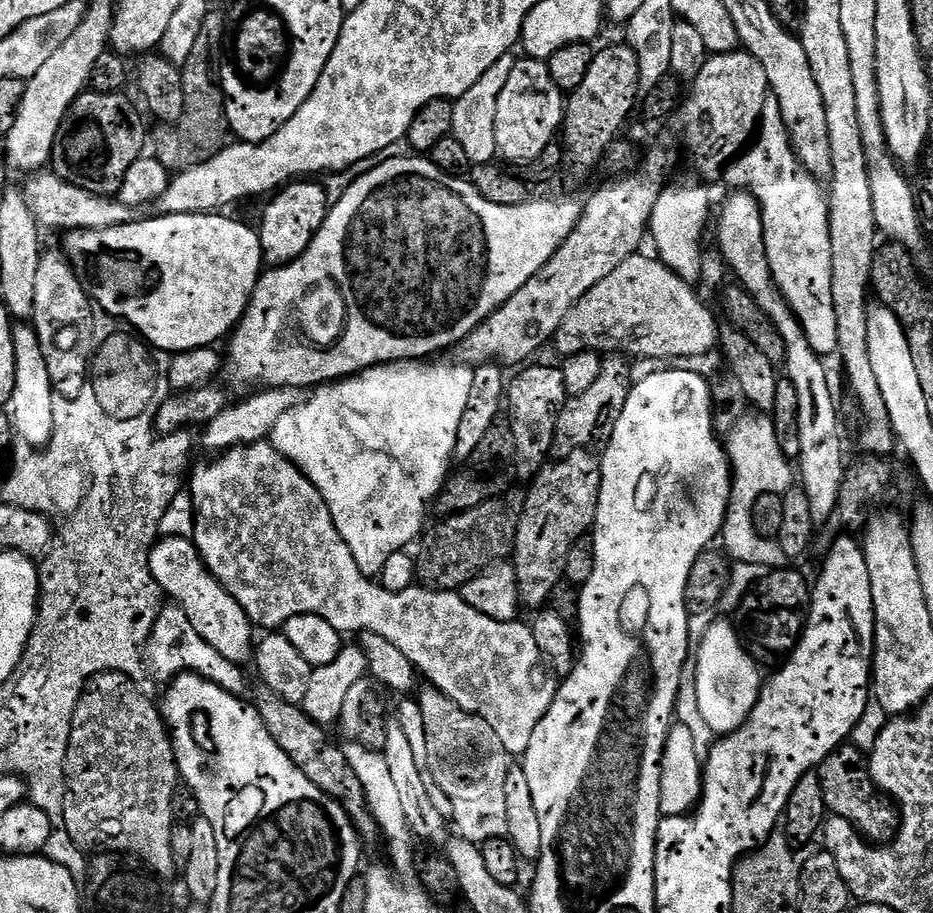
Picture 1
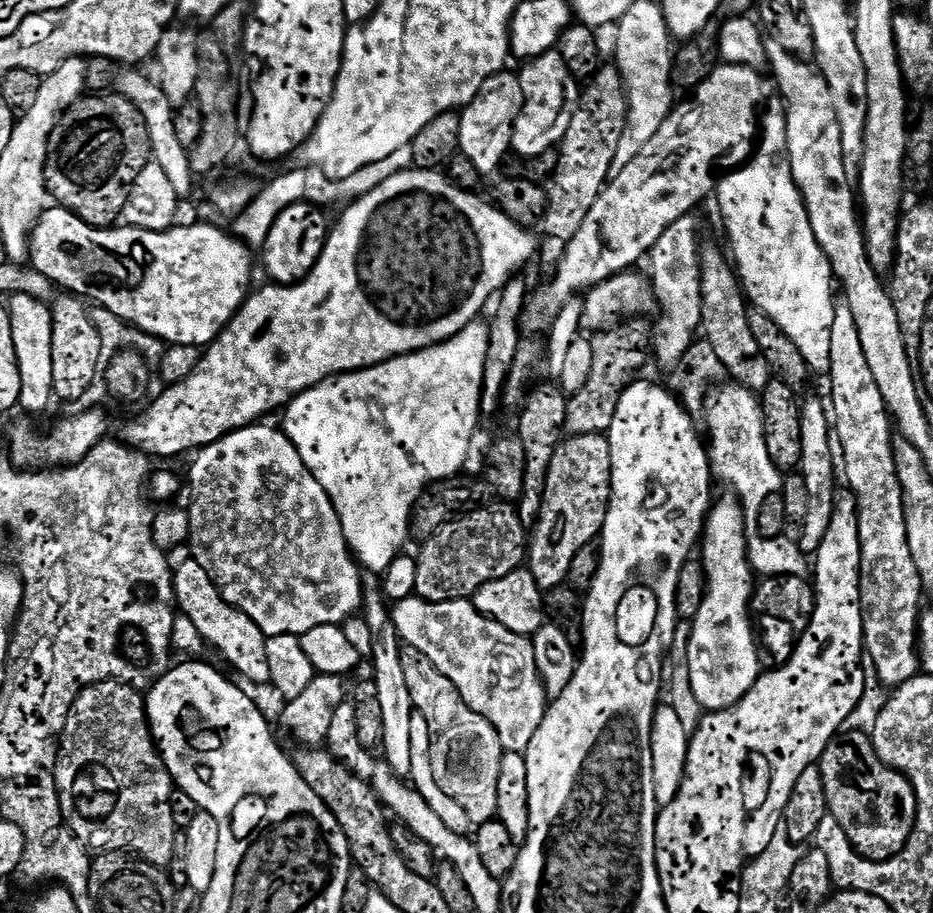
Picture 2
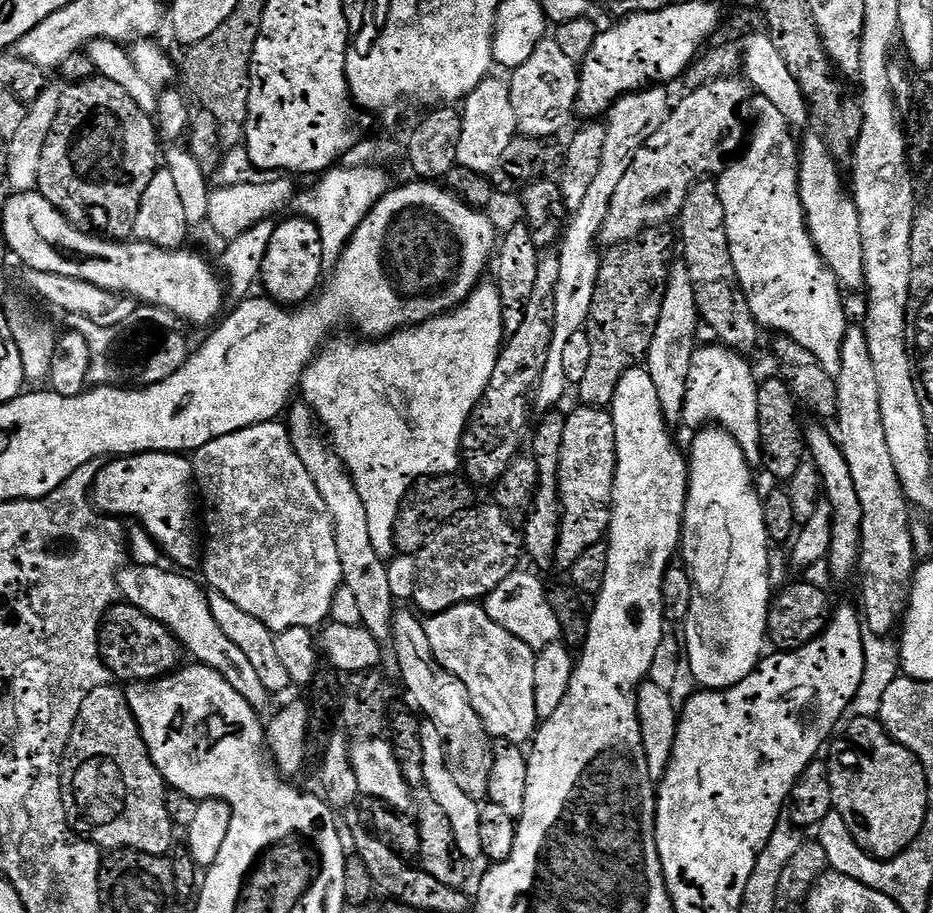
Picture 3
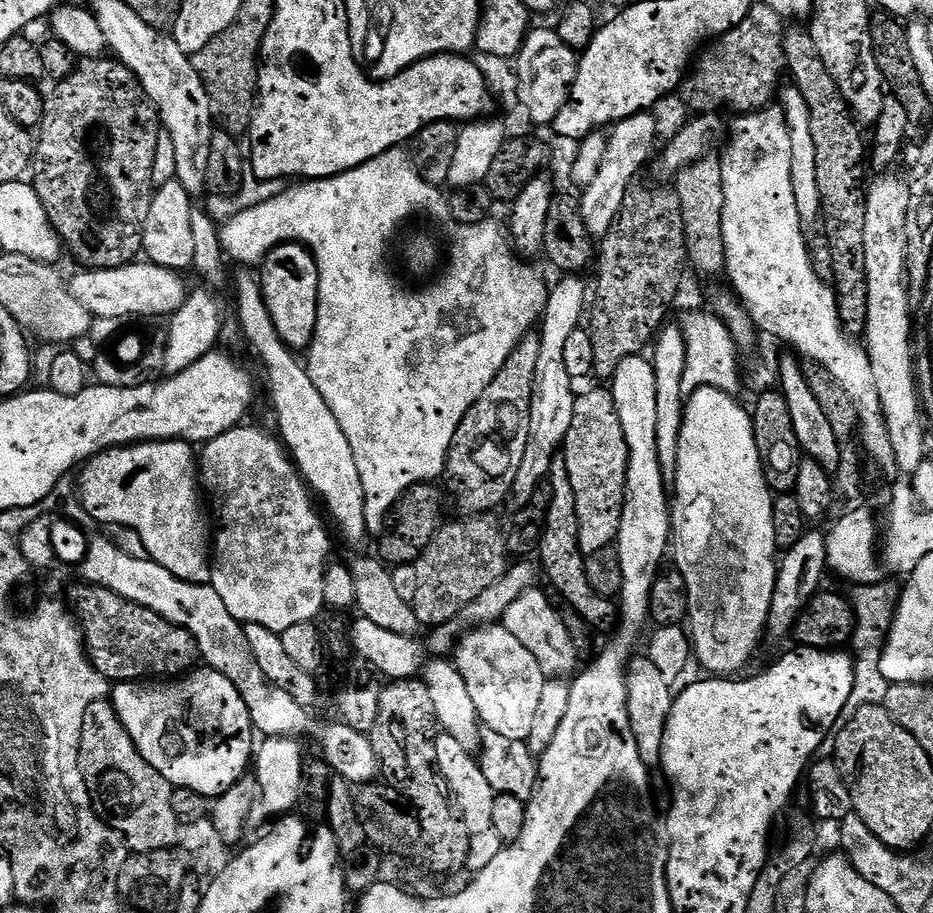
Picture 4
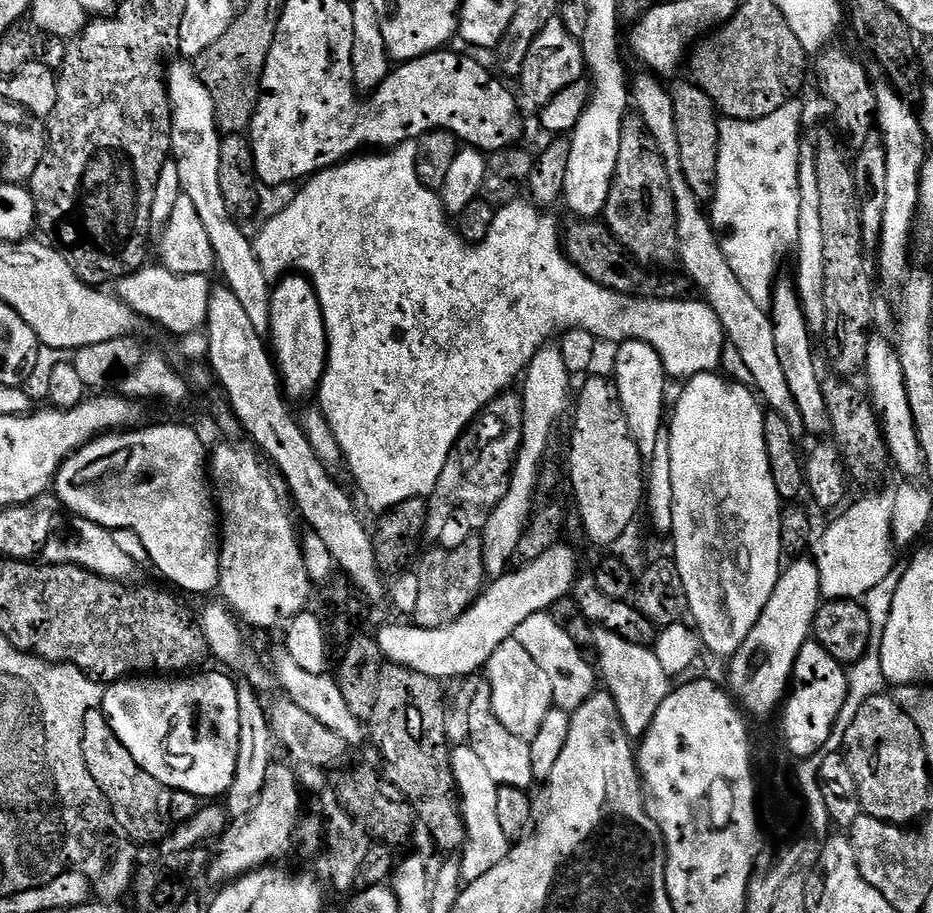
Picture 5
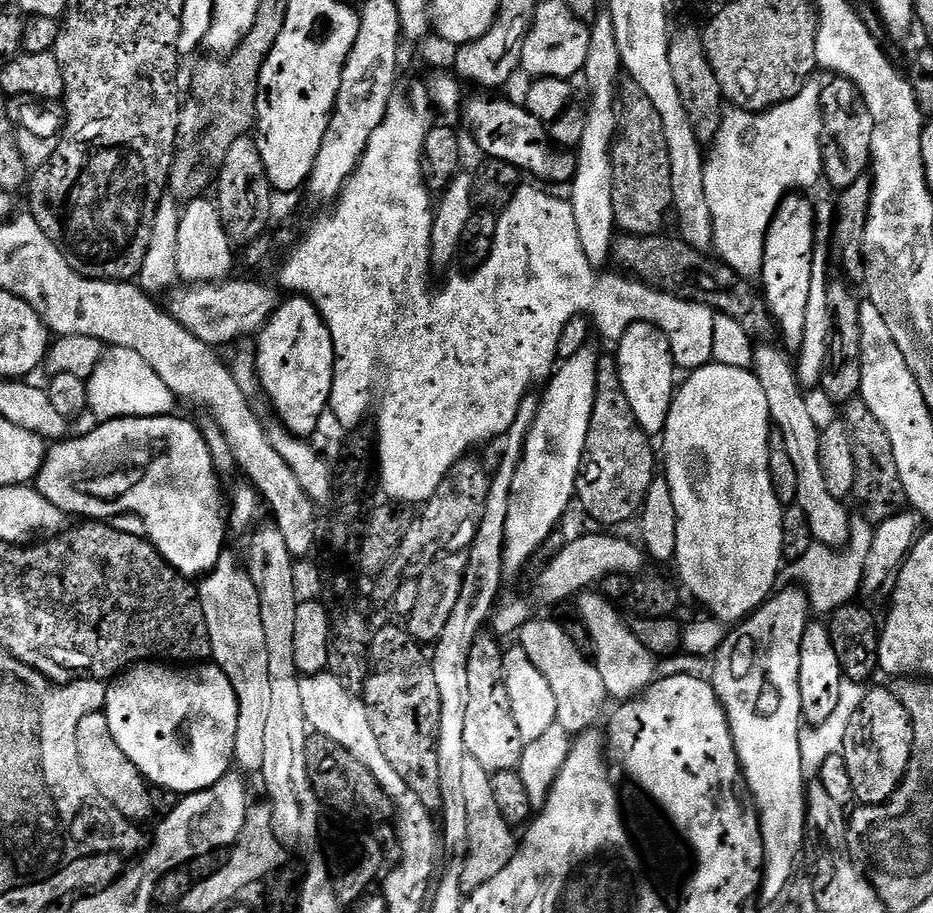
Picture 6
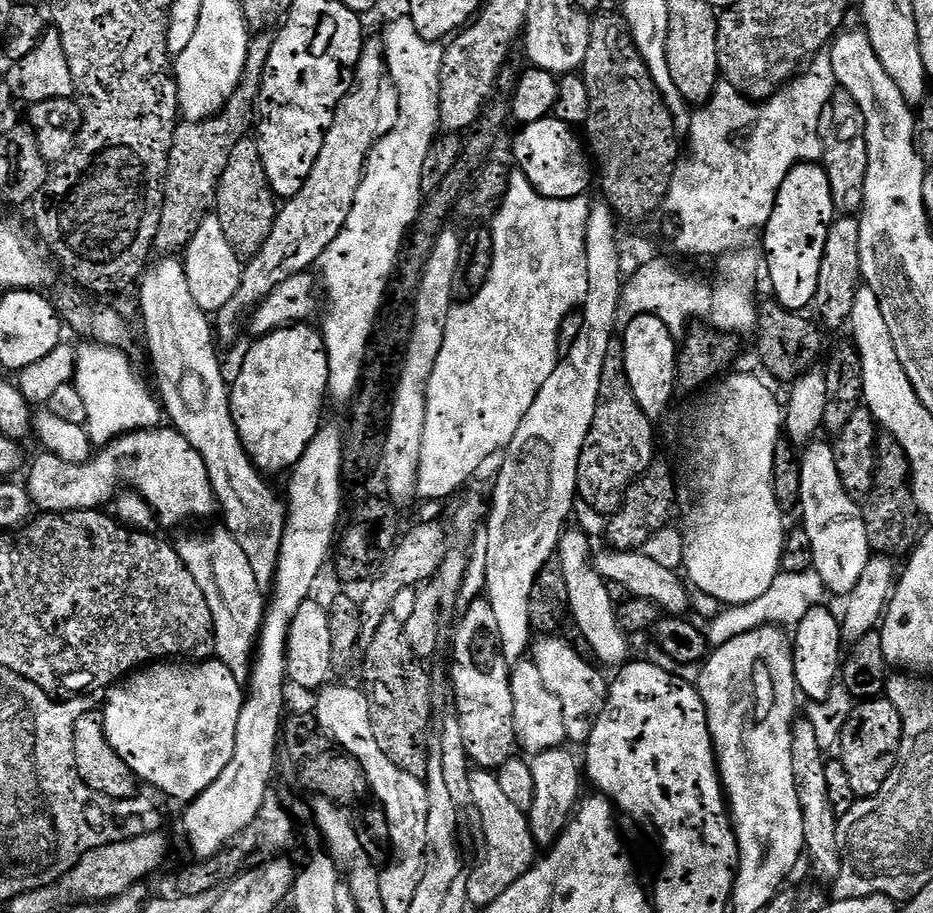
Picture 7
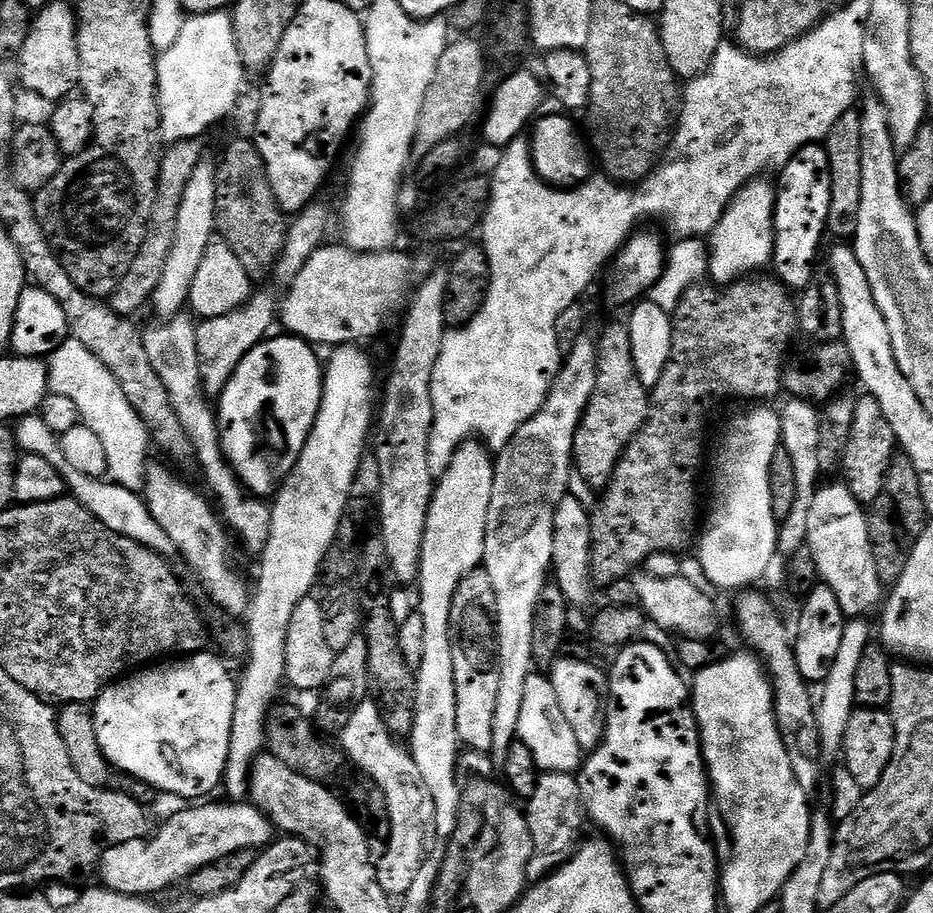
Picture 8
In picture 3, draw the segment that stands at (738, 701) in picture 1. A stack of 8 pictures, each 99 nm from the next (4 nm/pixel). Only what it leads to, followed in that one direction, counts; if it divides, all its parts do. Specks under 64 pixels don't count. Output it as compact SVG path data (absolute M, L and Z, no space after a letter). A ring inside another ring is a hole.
M708 426L703 430L697 431L692 440L692 453L687 453L688 461L688 497L686 498L686 510L684 511L684 529L680 535L679 555L682 557L682 563L688 569L690 582L692 583L692 601L688 616L682 622L684 636L682 635L682 644L686 649L686 654L690 658L690 670L692 676L696 679L697 685L704 690L723 690L732 688L742 678L749 676L756 669L765 655L766 637L768 634L768 606L774 599L774 587L772 580L768 577L768 548L770 541L766 534L766 522L762 518L762 506L764 505L761 493L756 493L756 484L752 481L753 465L749 464L748 459L744 456L742 446L729 432L724 431L719 426Z

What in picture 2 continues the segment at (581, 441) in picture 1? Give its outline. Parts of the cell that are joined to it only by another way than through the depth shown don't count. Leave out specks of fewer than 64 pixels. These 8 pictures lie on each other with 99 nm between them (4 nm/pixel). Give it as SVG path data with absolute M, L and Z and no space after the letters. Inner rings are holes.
M632 318L612 325L611 328L597 333L591 339L594 363L590 369L589 379L578 394L568 399L564 426L569 435L607 433L617 412L621 395L635 377L634 371L646 362L652 333L649 324L647 326L646 323L648 322L645 319Z

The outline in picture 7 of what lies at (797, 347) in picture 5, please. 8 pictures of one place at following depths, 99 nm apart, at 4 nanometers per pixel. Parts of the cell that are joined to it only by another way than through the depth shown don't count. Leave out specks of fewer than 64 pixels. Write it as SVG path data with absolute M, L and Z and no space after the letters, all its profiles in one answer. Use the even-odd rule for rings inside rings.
M819 163L795 164L790 170L790 174L786 174L786 178L782 178L782 186L776 191L774 210L770 214L766 226L762 229L762 237L764 236L762 252L766 257L766 276L768 272L768 280L772 283L771 295L786 310L803 313L813 307L813 300L818 290L818 272L822 265L827 232L836 215L830 194L830 178L826 178L826 170Z

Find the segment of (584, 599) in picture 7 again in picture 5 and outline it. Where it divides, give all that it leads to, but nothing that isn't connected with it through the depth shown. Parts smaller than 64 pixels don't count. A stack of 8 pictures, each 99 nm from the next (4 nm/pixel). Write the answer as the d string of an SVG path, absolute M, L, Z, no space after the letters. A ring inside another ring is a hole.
M596 628L594 634L596 635L596 656L600 659L600 664L598 663L599 679L606 691L614 698L614 702L618 706L620 721L628 737L642 738L650 730L650 726L654 722L654 714L658 714L662 702L666 702L670 691L670 685L668 685L670 677L666 674L666 670L662 670L652 648L639 648L622 638L618 638L618 634L610 634L601 628Z

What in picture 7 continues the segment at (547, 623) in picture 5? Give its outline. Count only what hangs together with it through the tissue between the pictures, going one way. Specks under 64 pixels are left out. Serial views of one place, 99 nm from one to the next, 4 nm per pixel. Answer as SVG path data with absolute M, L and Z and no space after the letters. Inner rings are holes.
M558 638L537 639L531 645L530 659L538 666L550 694L554 694L558 702L562 702L562 722L566 726L567 739L584 746L592 732L594 714L602 711L608 700L609 681L604 680L603 674L599 672L601 669L591 659L583 660L566 641L556 639Z

